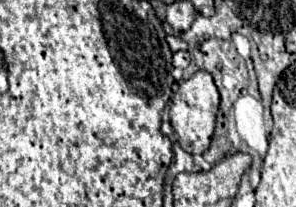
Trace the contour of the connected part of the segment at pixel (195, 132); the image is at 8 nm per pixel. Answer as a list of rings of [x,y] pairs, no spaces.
[[[197,70],[189,80],[183,80],[175,92],[175,100],[169,110],[169,120],[173,130],[179,136],[179,144],[189,154],[203,154],[215,130],[215,116],[219,108],[219,90],[213,82],[213,76],[207,70]]]

